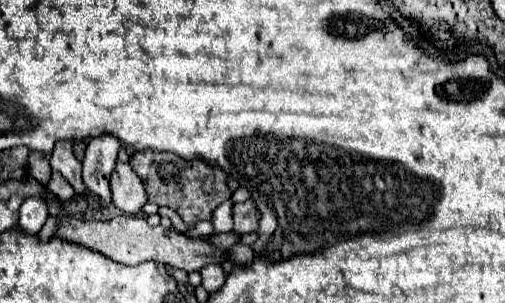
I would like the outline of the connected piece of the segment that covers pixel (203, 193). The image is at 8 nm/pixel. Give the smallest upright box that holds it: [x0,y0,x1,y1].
[129,149,231,227]

